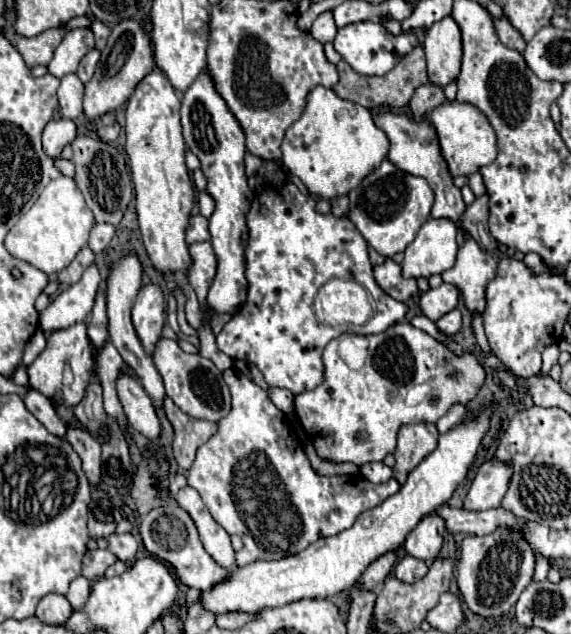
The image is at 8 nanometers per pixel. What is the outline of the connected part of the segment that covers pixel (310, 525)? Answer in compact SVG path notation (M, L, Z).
M229 368L223 378L231 390L233 408L217 424L217 434L197 450L197 458L187 472L187 482L195 488L211 516L229 534L243 538L243 550L237 552L237 564L245 566L255 560L279 560L303 552L309 544L325 536L335 536L353 526L357 516L385 502L389 496L401 490L401 484L391 478L385 484L373 484L361 474L357 476L321 476L311 468L309 458L303 452L297 436L289 428L285 414L269 400L267 392L251 382L243 372Z

